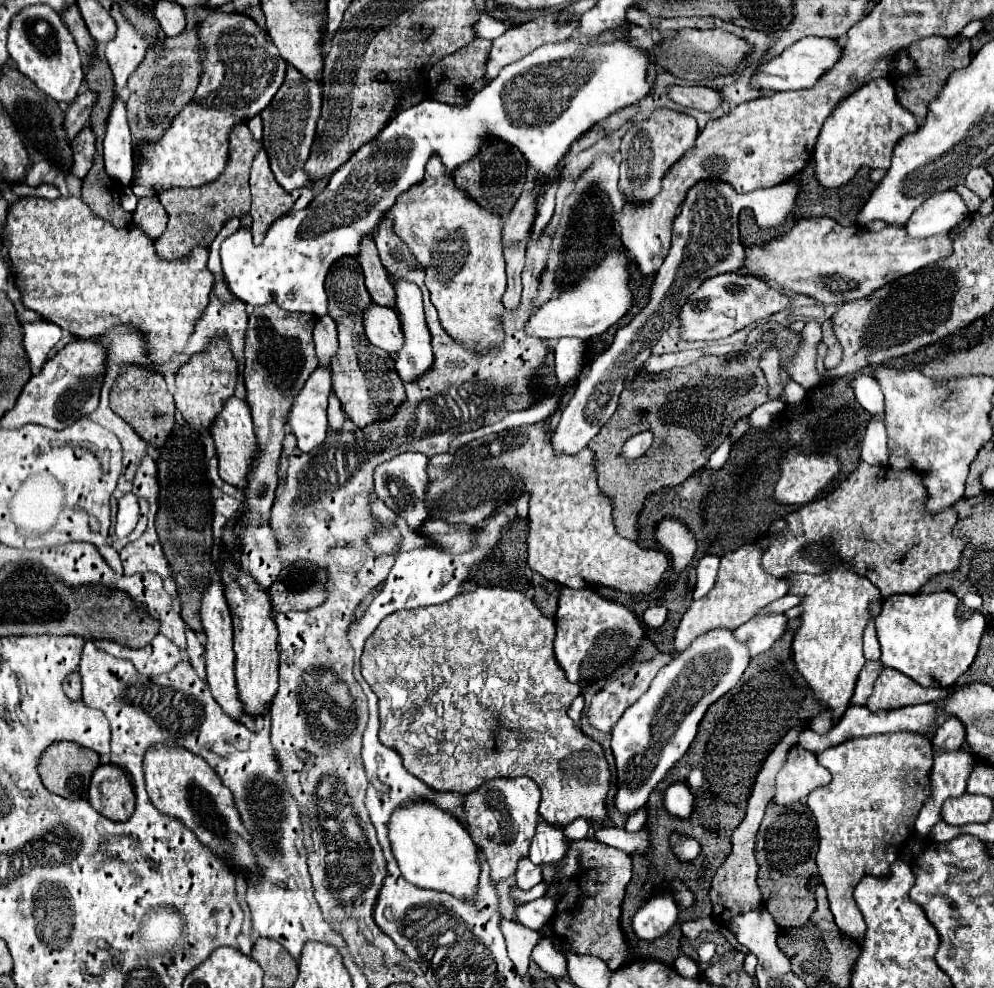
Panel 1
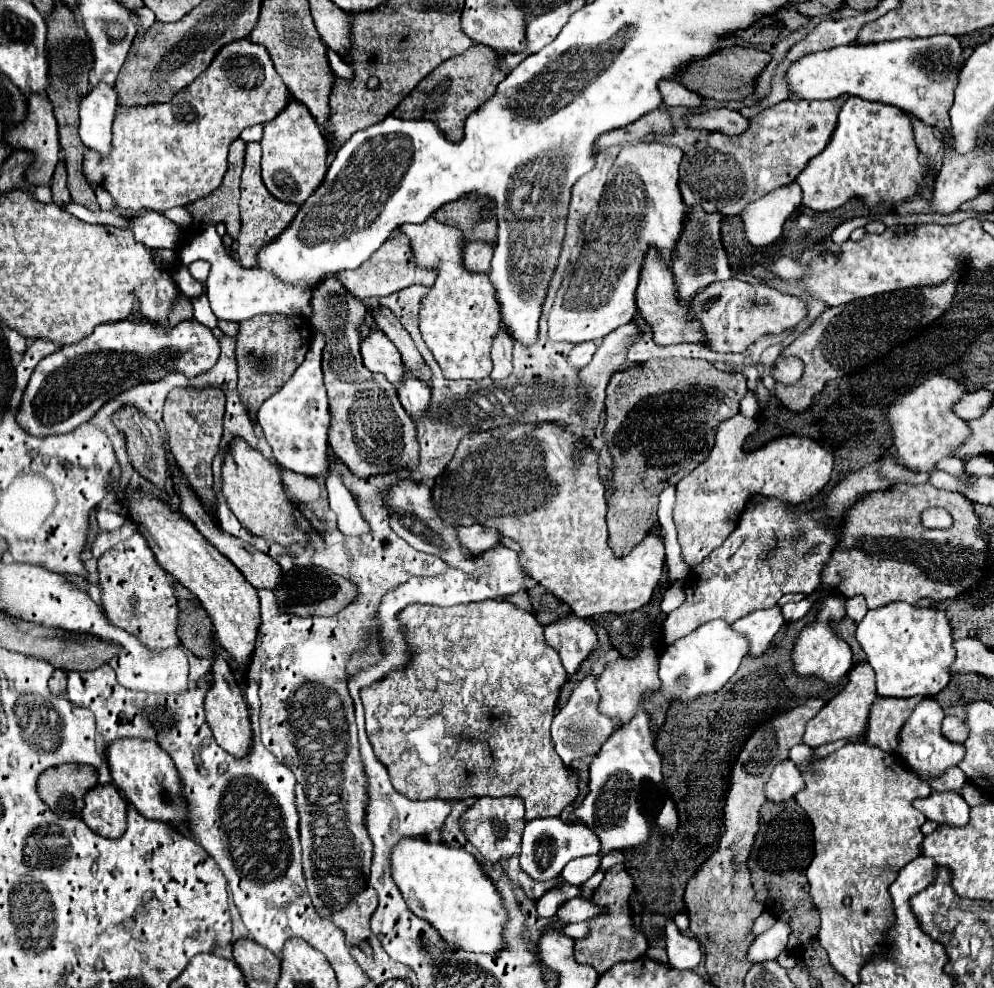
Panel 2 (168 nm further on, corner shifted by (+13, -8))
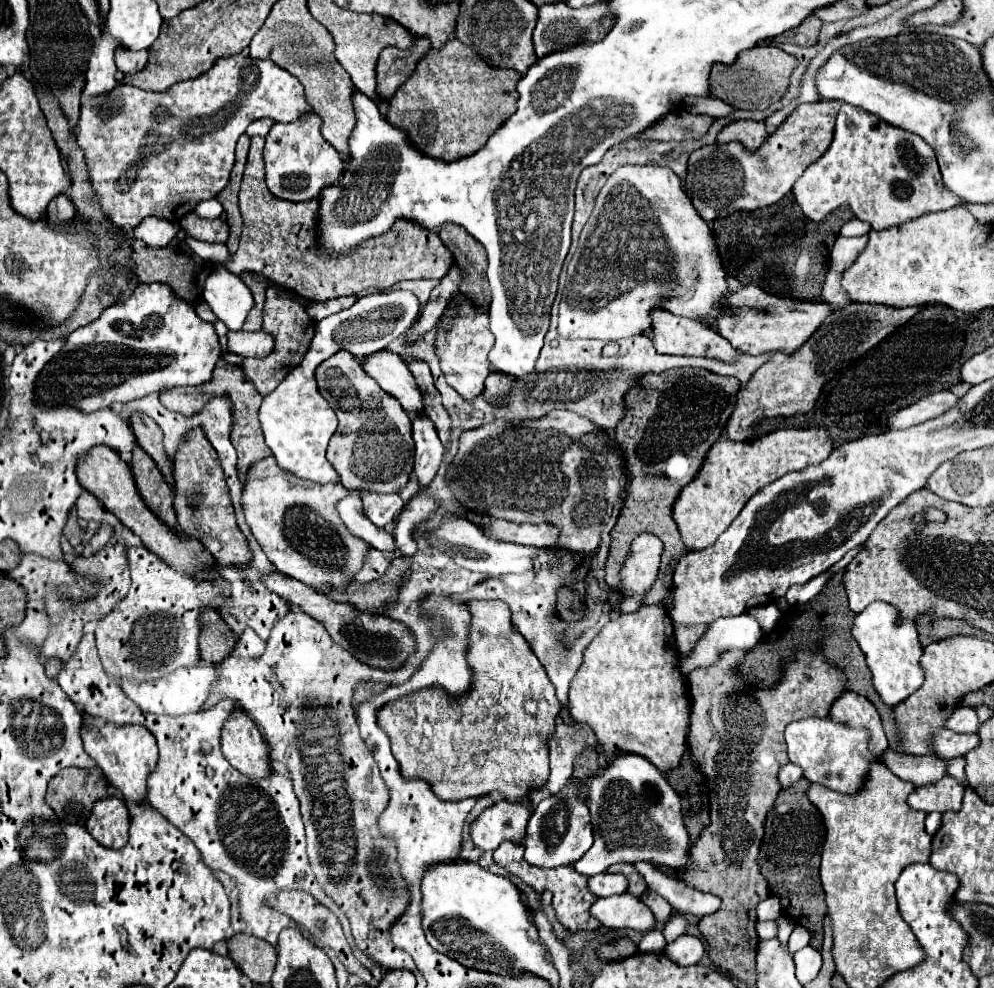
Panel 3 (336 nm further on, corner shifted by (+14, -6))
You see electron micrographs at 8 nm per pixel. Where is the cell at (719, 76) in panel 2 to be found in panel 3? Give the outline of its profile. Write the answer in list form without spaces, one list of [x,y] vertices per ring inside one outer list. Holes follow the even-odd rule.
[[[758,45],[746,49],[738,55],[738,59],[732,65],[712,67],[712,75],[710,75],[712,97],[722,99],[724,103],[736,109],[766,109],[770,103],[778,101],[786,93],[788,77],[796,65],[798,61],[778,47]]]

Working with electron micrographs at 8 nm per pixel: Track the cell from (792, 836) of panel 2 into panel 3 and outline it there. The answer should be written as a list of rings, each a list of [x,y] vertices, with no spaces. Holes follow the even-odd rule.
[[[804,777],[790,789],[782,789],[774,801],[774,807],[766,815],[764,839],[758,855],[760,873],[768,881],[770,895],[780,899],[782,915],[796,925],[810,931],[810,945],[820,949],[822,945],[822,919],[826,915],[824,891],[820,889],[818,865],[824,843],[824,823],[818,809],[808,801],[806,787],[810,781]]]

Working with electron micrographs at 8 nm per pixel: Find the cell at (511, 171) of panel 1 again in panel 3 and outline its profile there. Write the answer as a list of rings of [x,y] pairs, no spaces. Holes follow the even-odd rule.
[[[444,223],[438,237],[452,251],[458,265],[464,269],[464,279],[460,285],[460,293],[478,303],[480,307],[488,307],[490,291],[486,279],[486,249],[476,241],[464,227],[454,223]]]

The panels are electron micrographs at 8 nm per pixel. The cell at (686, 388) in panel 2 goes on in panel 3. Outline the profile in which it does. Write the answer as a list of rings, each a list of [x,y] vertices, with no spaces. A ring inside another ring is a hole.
[[[682,367],[664,373],[648,373],[638,377],[638,381],[624,395],[624,417],[616,427],[616,443],[620,445],[626,461],[628,473],[628,495],[620,517],[610,531],[610,551],[606,559],[606,585],[618,587],[618,571],[630,551],[630,543],[638,533],[654,533],[664,541],[664,557],[660,567],[660,579],[650,589],[644,605],[664,603],[672,605],[672,591],[662,585],[664,569],[670,559],[678,559],[684,553],[676,523],[672,519],[672,503],[680,489],[690,483],[708,449],[720,437],[728,417],[736,405],[736,393],[740,391],[740,381],[736,377],[722,377],[706,369]]]

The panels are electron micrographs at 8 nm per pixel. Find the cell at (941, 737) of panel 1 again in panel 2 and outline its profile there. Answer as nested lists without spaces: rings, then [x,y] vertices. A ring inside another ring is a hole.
[[[945,717],[943,721],[943,735],[953,743],[963,743],[969,735],[969,727],[965,727],[965,721],[961,717]]]

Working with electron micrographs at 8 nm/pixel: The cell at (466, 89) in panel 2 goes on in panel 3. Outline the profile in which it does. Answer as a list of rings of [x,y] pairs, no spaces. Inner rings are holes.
[[[452,37],[444,47],[432,49],[416,67],[416,73],[394,93],[386,119],[408,129],[416,147],[430,157],[460,159],[476,153],[502,121],[516,111],[516,81],[520,73],[494,67],[470,45]]]

